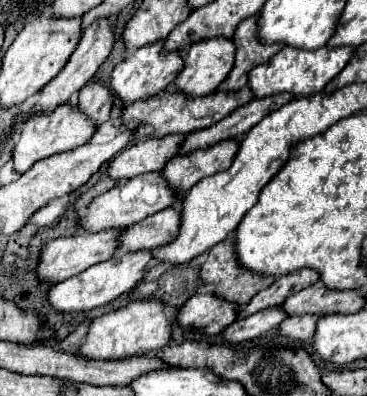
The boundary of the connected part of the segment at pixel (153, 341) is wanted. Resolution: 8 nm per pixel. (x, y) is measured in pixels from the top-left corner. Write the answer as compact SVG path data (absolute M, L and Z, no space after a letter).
M154 298L132 300L124 308L108 312L92 322L88 336L86 336L86 344L80 348L80 354L86 358L94 358L94 360L120 360L120 358L128 358L128 356L156 352L170 342L176 314L178 314L178 308L174 308L172 316L168 316L166 304L162 304Z

